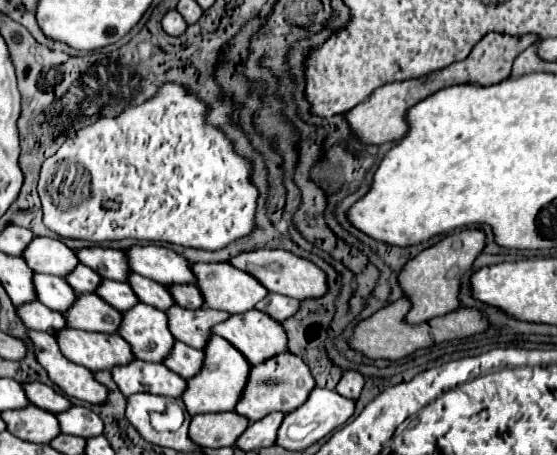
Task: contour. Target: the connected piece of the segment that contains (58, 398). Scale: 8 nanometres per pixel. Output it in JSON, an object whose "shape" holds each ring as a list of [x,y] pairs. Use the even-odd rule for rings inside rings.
{"shape":[[[25,382],[23,384],[23,392],[25,392],[27,400],[33,406],[41,408],[41,410],[47,410],[47,412],[57,414],[57,412],[63,412],[63,410],[71,408],[71,402],[63,394],[55,392],[47,384],[41,384],[41,382]]]}

